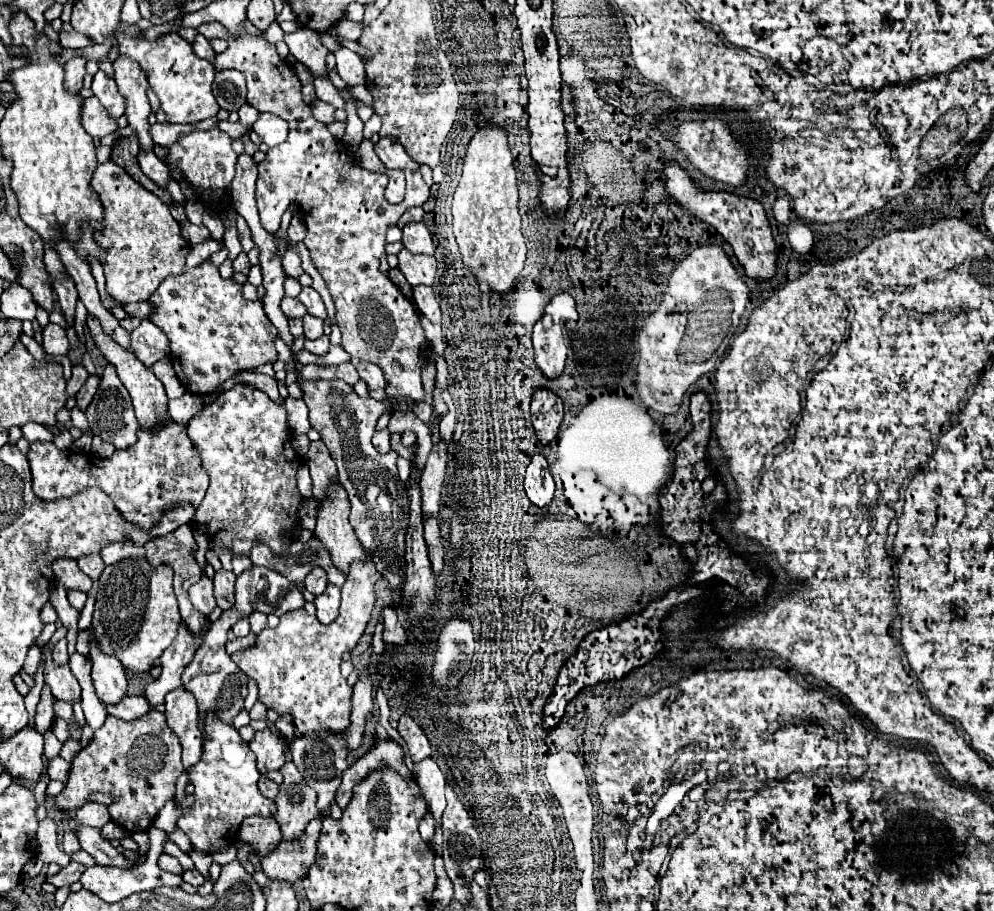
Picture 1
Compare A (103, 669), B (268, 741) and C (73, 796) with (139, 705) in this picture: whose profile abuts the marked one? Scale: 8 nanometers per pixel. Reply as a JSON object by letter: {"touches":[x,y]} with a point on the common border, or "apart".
{"A":{"touches":[116,702]},"B":"apart","C":{"touches":[128,720]}}

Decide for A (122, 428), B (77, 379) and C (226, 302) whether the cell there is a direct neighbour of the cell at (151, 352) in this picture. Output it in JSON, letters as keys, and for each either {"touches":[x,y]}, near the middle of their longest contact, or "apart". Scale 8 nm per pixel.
{"A":"apart","B":"apart","C":{"touches":[163,332]}}

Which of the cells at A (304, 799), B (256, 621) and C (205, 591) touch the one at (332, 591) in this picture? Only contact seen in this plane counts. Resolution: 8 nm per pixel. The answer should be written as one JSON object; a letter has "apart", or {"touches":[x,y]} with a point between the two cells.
{"A":"apart","B":"apart","C":"apart"}

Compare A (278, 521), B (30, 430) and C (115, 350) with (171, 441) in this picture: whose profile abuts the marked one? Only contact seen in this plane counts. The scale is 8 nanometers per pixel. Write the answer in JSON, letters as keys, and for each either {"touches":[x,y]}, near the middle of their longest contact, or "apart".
{"A":{"touches":[201,464]},"B":{"touches":[42,441]},"C":{"touches":[155,426]}}

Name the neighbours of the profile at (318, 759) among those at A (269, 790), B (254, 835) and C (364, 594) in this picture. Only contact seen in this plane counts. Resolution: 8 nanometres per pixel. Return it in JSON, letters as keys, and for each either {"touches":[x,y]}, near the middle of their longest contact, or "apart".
{"A":"apart","B":"apart","C":{"touches":[320,730]}}

